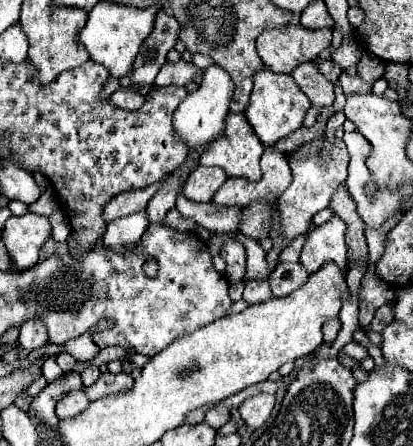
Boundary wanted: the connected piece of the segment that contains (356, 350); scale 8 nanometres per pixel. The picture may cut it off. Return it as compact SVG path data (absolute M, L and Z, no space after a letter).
M348 342L342 350L340 350L340 354L344 354L344 356L348 356L348 358L354 358L354 360L364 360L366 356L368 356L368 350L362 346L362 344L358 344L358 342Z

